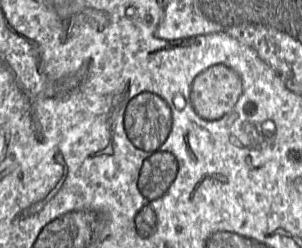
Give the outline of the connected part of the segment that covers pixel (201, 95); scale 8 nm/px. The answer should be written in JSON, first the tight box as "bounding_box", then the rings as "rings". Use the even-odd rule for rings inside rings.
{"bounding_box":[190,64,242,121],"rings":[[[216,64],[195,77],[190,90],[194,111],[214,121],[228,114],[242,93],[240,77],[224,64]]]}

